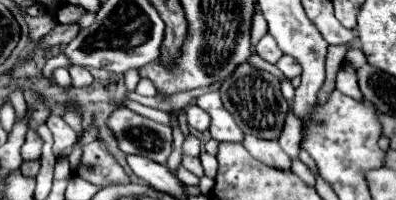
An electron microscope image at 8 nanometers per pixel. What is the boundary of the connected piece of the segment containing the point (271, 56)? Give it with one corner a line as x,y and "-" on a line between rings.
267,33
267,35
263,35
261,37
261,41
255,45
255,53
261,57
261,59
265,59
267,63
277,63
279,59
281,59
281,55
283,55
283,51
279,49
279,45
275,45
275,39

